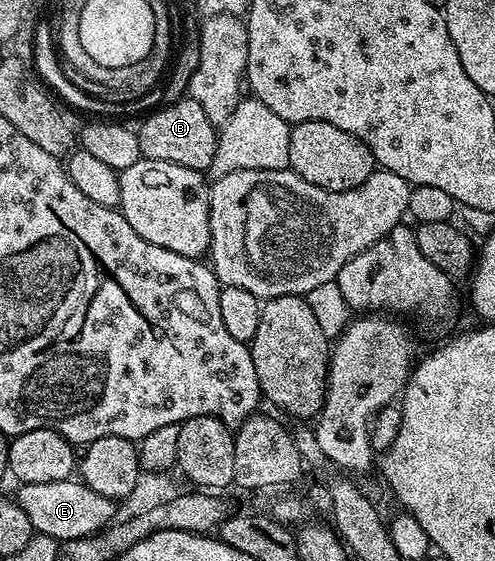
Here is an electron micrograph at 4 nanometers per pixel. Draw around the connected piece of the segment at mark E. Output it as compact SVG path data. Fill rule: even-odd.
M79 478L19 484L17 490L21 510L29 514L29 522L35 527L36 533L48 535L58 542L91 536L102 531L115 519L116 501L97 494L97 490L93 490Z

